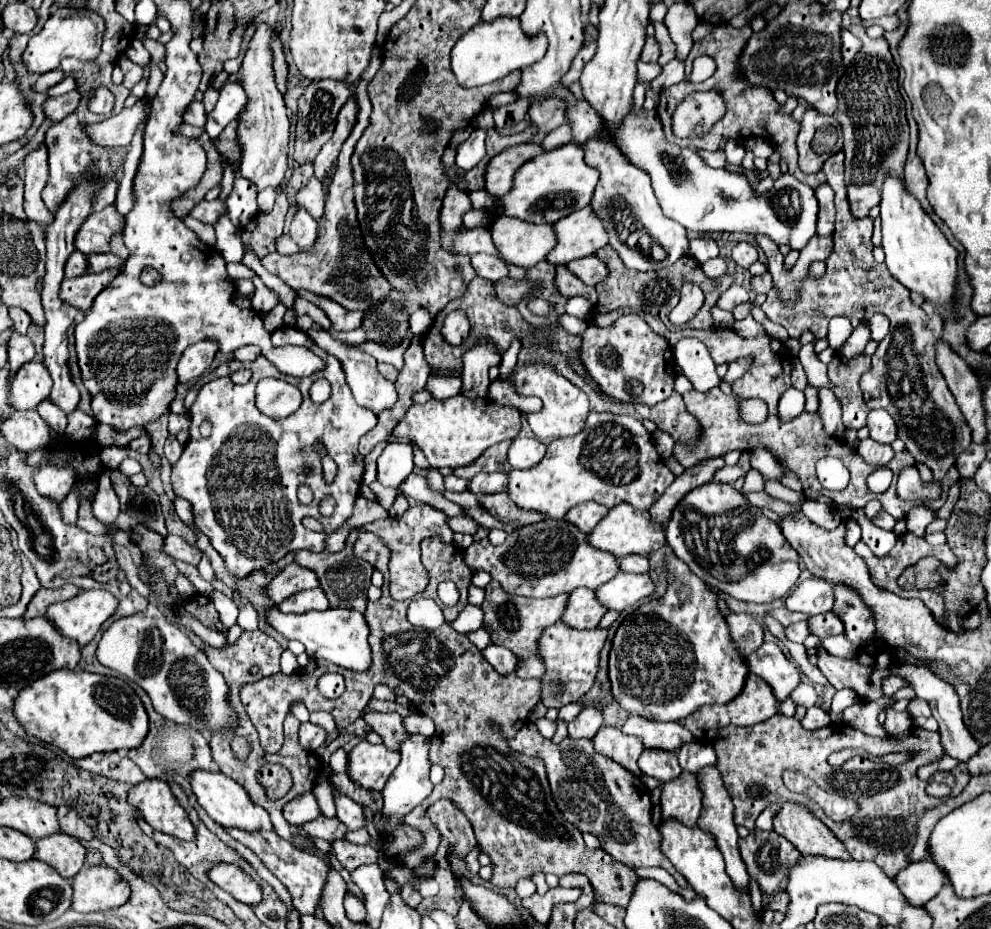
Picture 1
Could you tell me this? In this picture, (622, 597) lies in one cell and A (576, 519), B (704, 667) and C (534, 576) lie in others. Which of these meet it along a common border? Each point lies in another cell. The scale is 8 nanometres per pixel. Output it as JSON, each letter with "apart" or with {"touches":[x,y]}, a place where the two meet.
{"A":"apart","B":{"touches":[644,601]},"C":{"touches":[607,581]}}

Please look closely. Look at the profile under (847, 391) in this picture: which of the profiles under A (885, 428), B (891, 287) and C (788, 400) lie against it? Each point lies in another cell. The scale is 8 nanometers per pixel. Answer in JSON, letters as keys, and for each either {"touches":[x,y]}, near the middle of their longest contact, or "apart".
{"A":{"touches":[866,417]},"B":{"touches":[860,388]},"C":"apart"}

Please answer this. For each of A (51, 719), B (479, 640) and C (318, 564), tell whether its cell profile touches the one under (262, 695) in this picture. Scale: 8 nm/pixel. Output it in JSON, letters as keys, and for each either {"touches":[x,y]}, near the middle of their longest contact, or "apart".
{"A":"apart","B":{"touches":[473,644]},"C":{"touches":[360,556]}}

